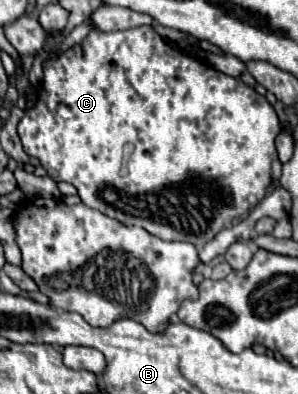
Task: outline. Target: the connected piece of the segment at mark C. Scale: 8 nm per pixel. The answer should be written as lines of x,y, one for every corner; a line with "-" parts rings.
138,26
130,30
118,30
118,32
102,32
92,30
84,42
82,42
84,54
76,56
74,50
60,52
56,58
50,58
44,66
44,82
38,90
38,102
26,110
22,122
18,124
18,134
24,144
24,150
30,156
36,156
48,176
56,182
64,180
76,186
78,196
82,202
94,210
100,210
102,214
116,218
124,224
134,224
146,228
150,234
162,238
162,240
180,240
190,242
194,246
204,246
210,242
220,230
226,228
228,220
240,220
248,214
250,204
248,196
254,194
258,200
262,200
272,184
270,176
270,164
276,158
276,146
274,140
280,134
280,122
272,108
272,104
260,96
254,88
246,86
240,78
232,78
216,70
214,66
202,62
200,58
194,58
192,54
180,50
176,44
164,40
152,26

